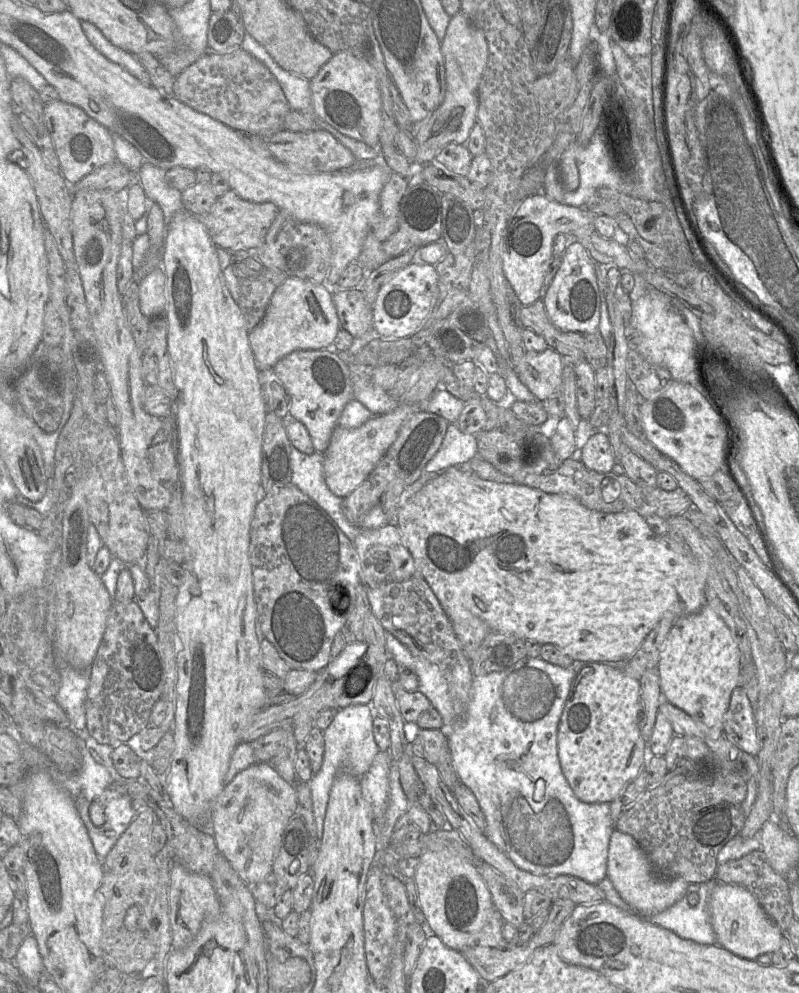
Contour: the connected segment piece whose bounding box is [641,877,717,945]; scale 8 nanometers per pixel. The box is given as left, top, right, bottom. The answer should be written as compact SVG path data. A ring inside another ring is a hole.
M715 877L704 883L689 883L685 895L674 905L660 913L641 918L674 932L680 938L703 945L717 944L709 911L709 900L716 882ZM687 891L698 893L699 902L695 907L689 905Z

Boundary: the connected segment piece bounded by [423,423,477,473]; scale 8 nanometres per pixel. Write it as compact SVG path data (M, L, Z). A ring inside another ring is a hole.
M455 423L447 427L442 444L423 470L427 473L442 472L452 466L467 466L477 456L477 438L465 434Z

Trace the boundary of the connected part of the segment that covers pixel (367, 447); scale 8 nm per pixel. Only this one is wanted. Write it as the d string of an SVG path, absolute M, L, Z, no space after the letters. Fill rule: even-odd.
M404 402L399 404L392 411L385 414L373 414L364 424L357 428L345 428L337 425L331 435L329 445L324 454L323 475L330 491L341 498L346 497L354 491L372 472L378 462L386 454L392 443L397 438L402 424L414 413L421 410L423 405L414 405Z

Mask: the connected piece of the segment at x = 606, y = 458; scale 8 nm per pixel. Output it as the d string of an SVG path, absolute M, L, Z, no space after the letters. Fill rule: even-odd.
M595 431L581 451L581 462L598 473L611 472L617 462L609 437L603 431Z

